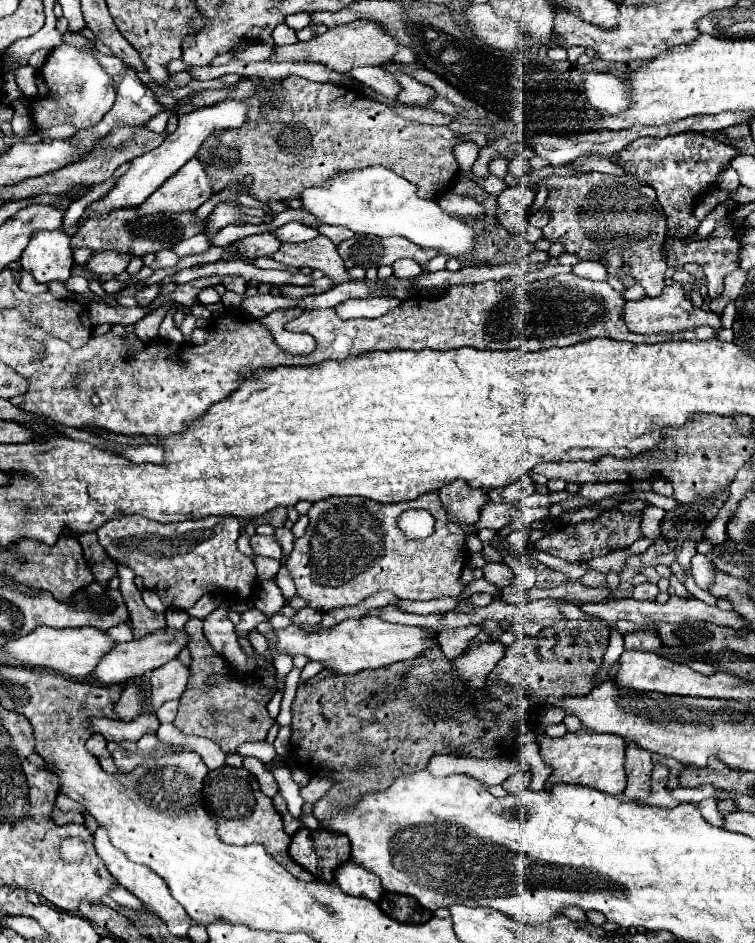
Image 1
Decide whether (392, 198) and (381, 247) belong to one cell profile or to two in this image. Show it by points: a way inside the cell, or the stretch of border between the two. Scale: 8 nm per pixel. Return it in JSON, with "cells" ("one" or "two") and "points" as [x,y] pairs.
{"cells":"two","points":[[356,235],[405,237],[407,240],[411,240],[412,243],[418,244],[421,248],[434,248],[437,252]]}

